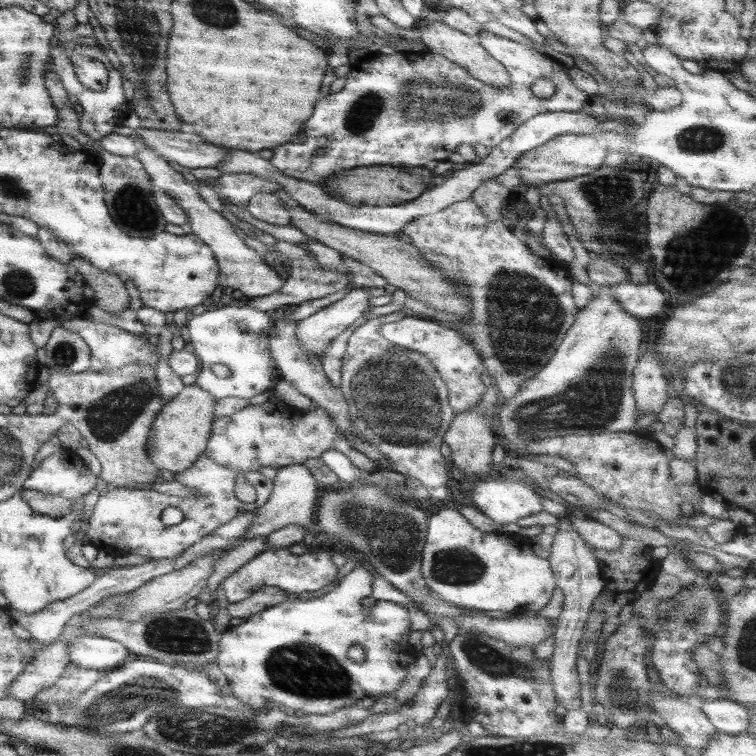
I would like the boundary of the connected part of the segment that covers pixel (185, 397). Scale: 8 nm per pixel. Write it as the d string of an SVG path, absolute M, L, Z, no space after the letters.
M195 384L183 386L171 400L157 411L147 435L147 458L155 468L174 475L187 467L204 452L213 422L215 398L200 390Z

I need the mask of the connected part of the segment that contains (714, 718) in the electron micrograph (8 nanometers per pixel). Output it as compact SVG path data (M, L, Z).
M700 699L698 705L701 713L707 718L714 730L729 736L736 736L746 731L749 710L729 699Z

